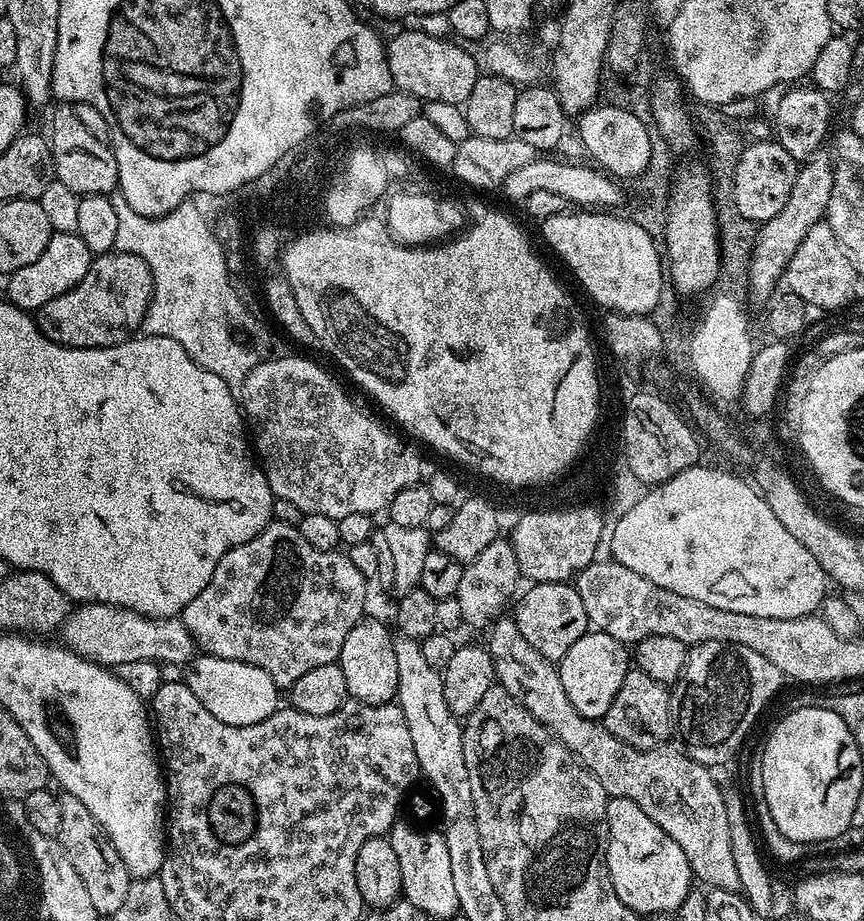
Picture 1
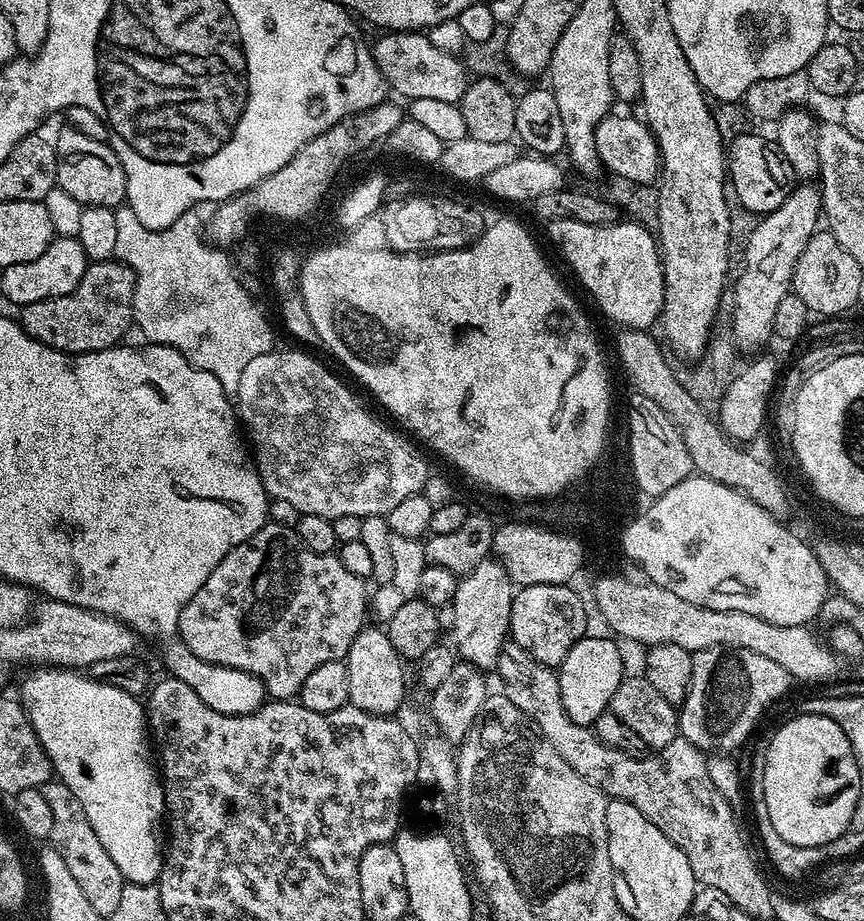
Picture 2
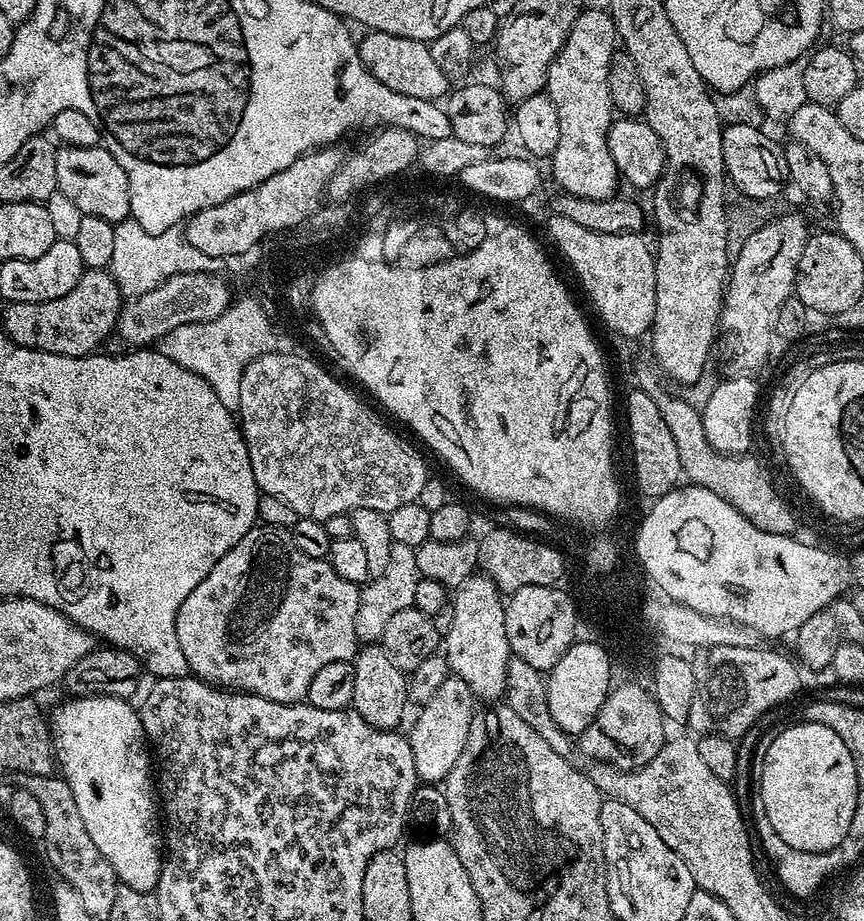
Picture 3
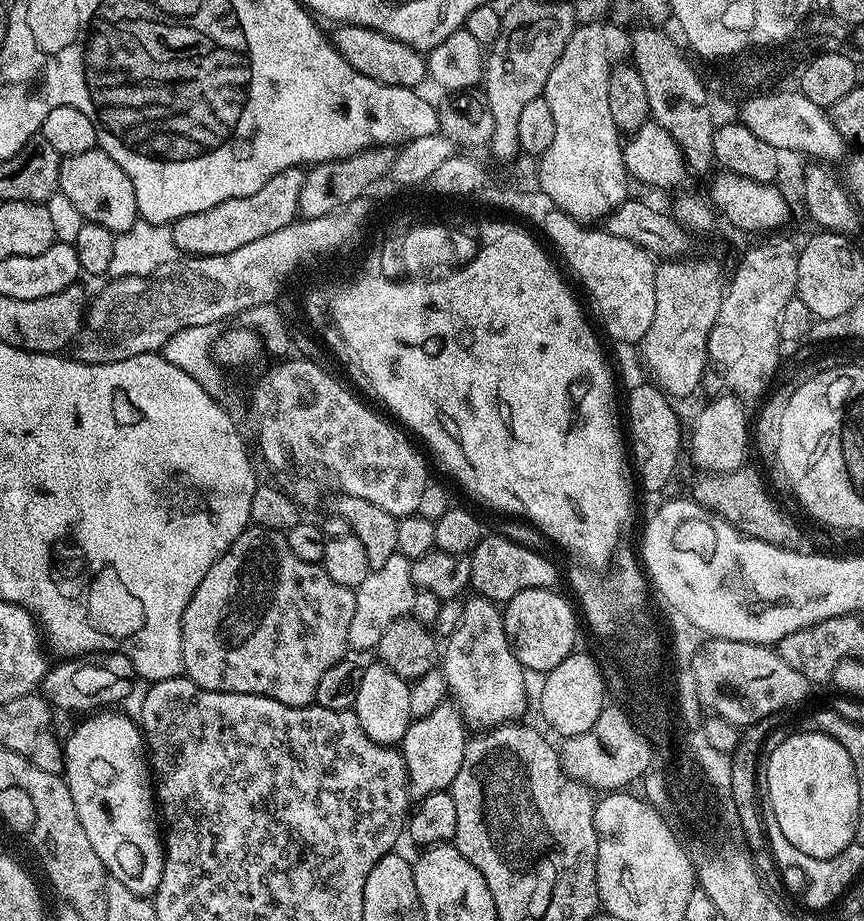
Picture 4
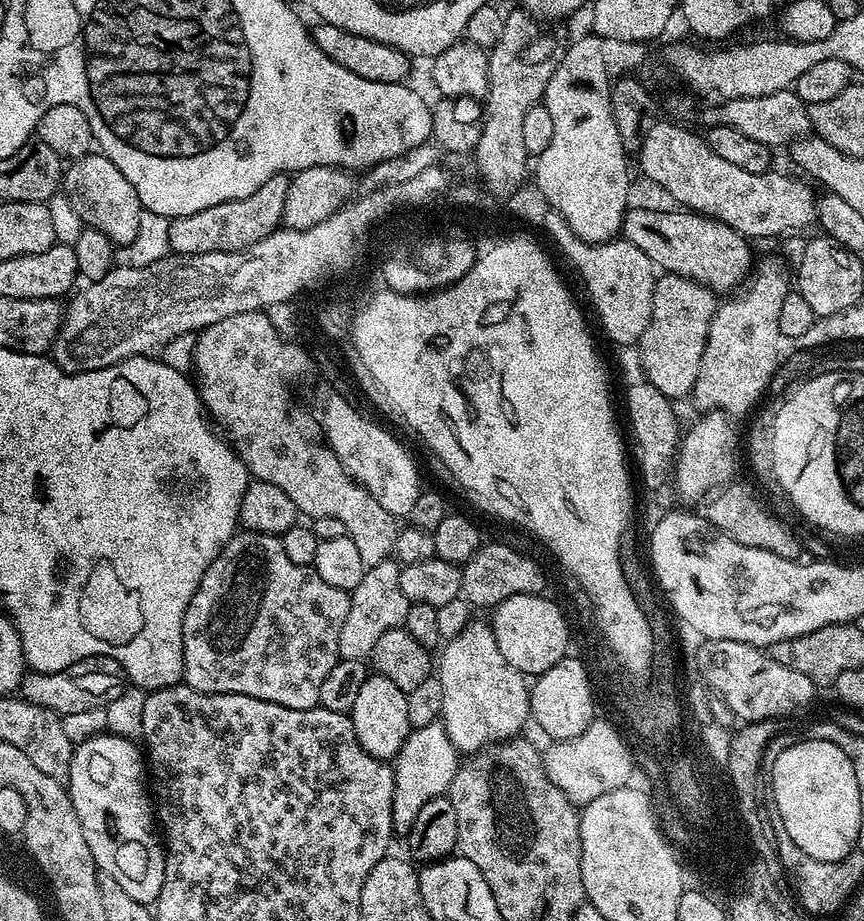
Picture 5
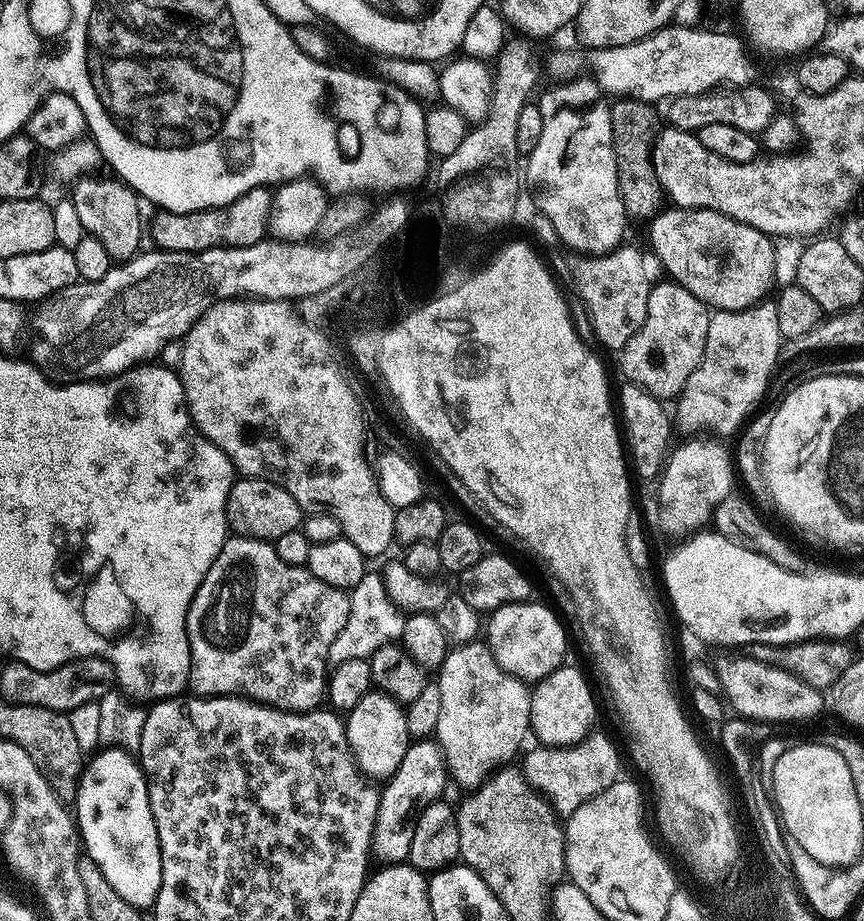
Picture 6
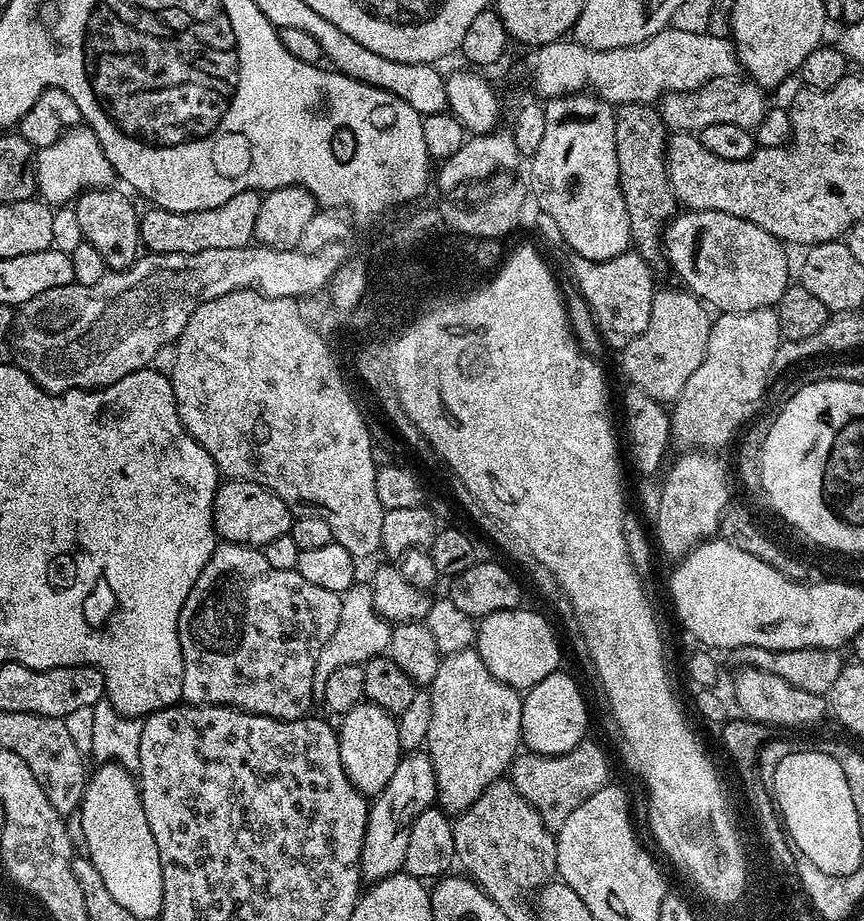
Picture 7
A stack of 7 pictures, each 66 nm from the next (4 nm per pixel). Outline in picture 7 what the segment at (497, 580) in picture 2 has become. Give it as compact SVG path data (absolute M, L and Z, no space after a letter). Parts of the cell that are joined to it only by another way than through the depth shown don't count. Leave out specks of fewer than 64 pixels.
M475 650L445 655L430 691L432 717L426 751L434 766L438 804L449 814L459 814L511 769L522 748L524 702L517 689L494 678Z

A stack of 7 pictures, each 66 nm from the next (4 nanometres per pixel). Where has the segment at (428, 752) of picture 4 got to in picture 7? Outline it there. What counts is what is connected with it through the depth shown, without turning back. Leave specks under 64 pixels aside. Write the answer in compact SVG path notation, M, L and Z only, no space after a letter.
M417 750L401 755L398 770L394 770L394 778L386 782L368 809L366 834L360 855L361 881L374 885L403 869L406 846L410 843L410 826L414 826L414 818L418 818L422 810L433 807L437 800L436 775L427 751Z

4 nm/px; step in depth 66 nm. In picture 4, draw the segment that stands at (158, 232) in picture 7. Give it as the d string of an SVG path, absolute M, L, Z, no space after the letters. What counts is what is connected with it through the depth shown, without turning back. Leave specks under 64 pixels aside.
M303 167L287 168L282 174L274 174L262 190L246 194L242 198L230 198L202 210L198 214L186 214L173 220L170 227L177 253L184 256L229 256L234 250L242 250L249 242L258 242L276 230L297 219L300 210L300 195L306 172Z

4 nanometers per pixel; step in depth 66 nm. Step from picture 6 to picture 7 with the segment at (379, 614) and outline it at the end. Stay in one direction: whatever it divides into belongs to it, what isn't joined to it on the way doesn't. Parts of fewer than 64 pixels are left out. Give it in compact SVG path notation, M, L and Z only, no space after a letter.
M357 582L342 593L340 597L342 614L338 618L338 630L330 634L330 642L326 642L326 646L322 646L322 654L318 654L318 666L312 679L313 693L323 693L330 674L334 674L334 670L339 670L341 666L365 665L374 657L387 653L393 625L385 620L377 610L372 590L371 583Z

